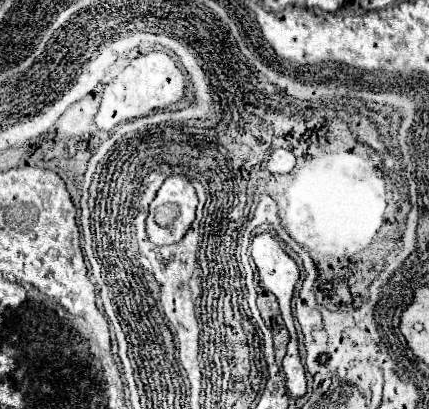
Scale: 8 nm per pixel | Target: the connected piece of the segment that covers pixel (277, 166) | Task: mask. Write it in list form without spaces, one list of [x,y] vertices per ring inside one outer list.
[[[276,149],[272,151],[268,159],[268,171],[270,173],[288,173],[294,167],[294,155],[288,149]]]

